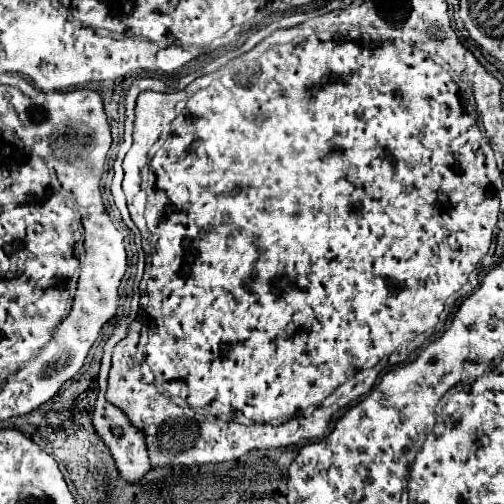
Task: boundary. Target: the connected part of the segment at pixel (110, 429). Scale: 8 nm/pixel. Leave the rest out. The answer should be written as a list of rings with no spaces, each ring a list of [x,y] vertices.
[[[106,351],[104,359],[102,359],[102,367],[100,367],[100,375],[98,375],[98,385],[100,385],[100,393],[96,399],[96,409],[92,415],[92,423],[94,429],[98,433],[98,437],[104,441],[104,445],[108,447],[110,455],[116,461],[116,469],[120,473],[120,477],[128,483],[128,485],[138,485],[142,483],[142,479],[146,477],[146,473],[150,471],[150,463],[148,463],[148,451],[146,451],[146,443],[142,437],[142,431],[134,431],[134,427],[130,427],[130,421],[126,421],[126,415],[122,415],[122,411],[118,411],[114,405],[110,405],[104,399],[106,393],[106,379],[108,379],[108,369],[110,369],[110,353]]]

